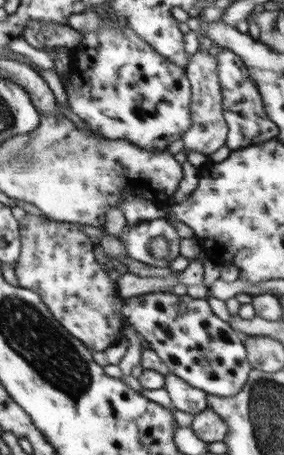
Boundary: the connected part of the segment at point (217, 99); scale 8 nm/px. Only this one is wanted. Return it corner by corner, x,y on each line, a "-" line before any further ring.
198,50
187,63
187,76
192,90
192,103
190,103
190,118
192,125
190,131
183,137
184,152
192,150
208,157
226,145
227,134
230,132
223,109
223,88
219,81
218,62
216,56
208,54
208,50

